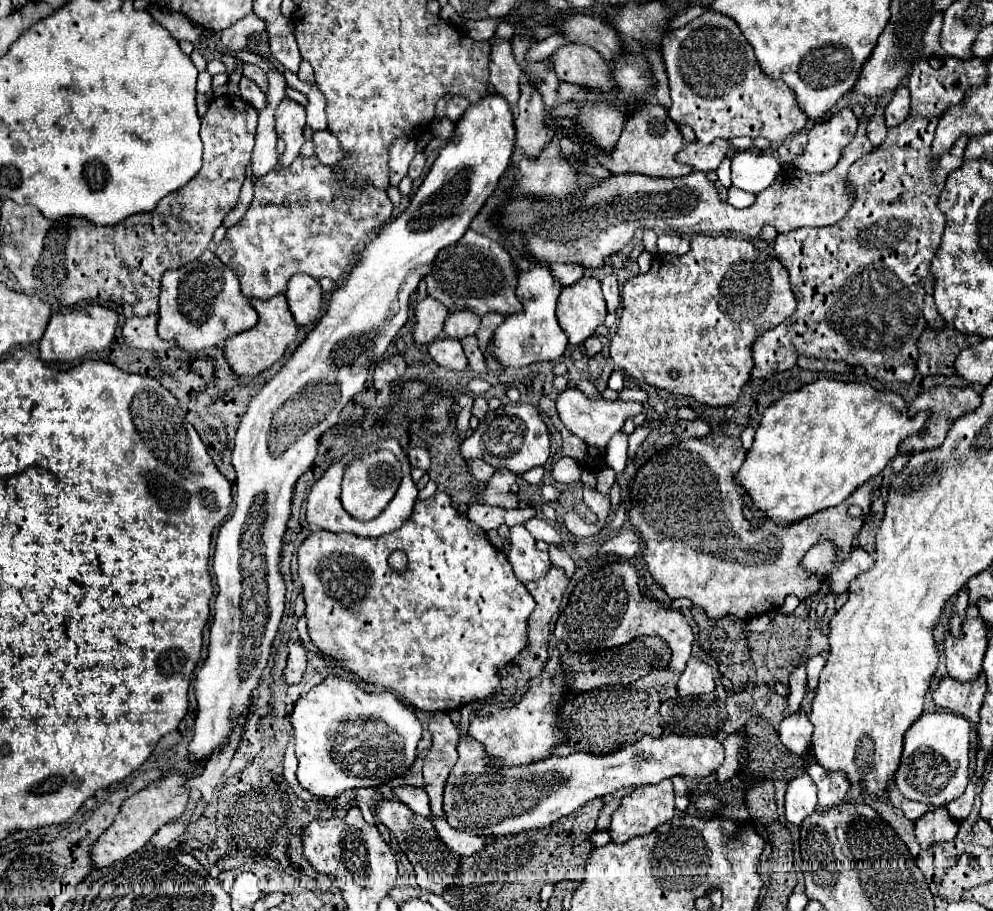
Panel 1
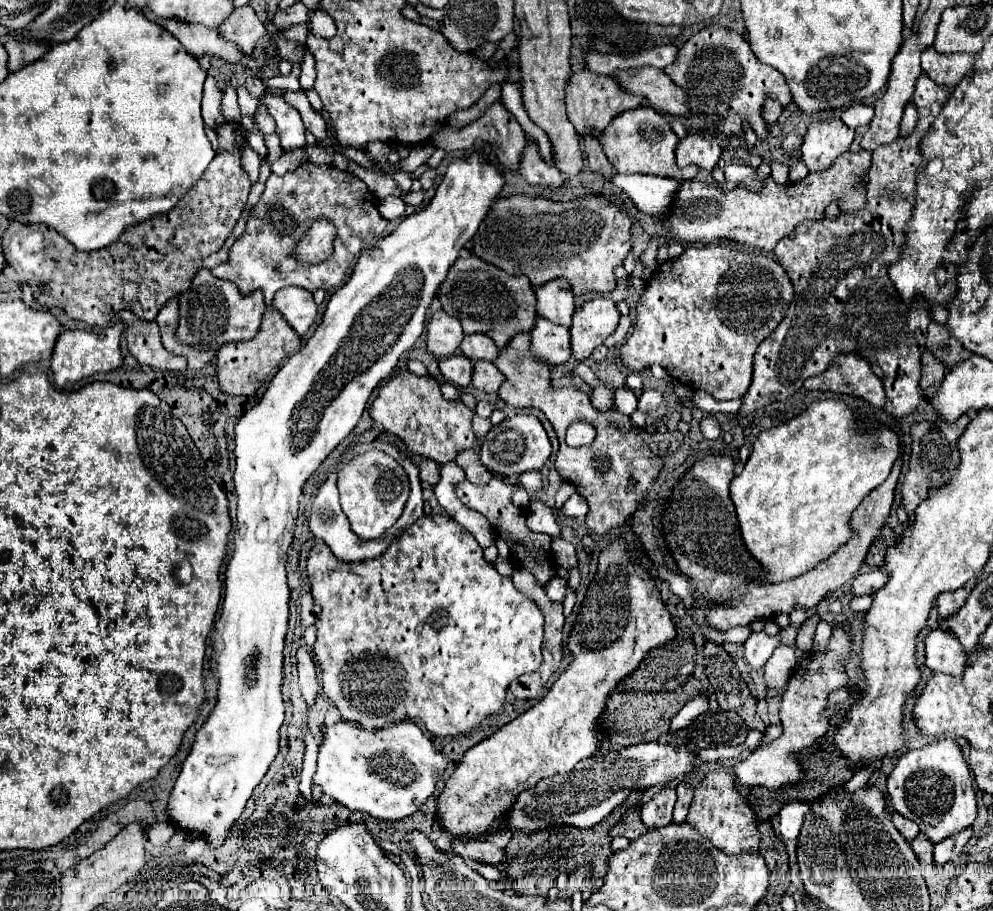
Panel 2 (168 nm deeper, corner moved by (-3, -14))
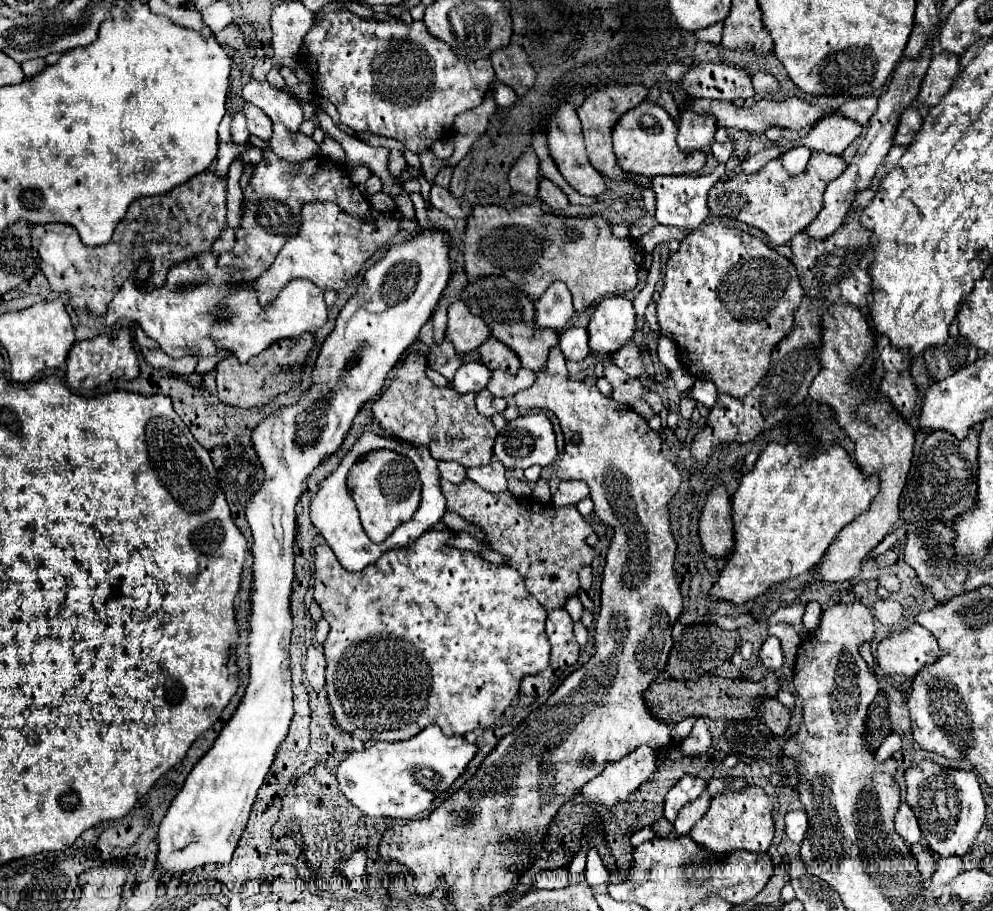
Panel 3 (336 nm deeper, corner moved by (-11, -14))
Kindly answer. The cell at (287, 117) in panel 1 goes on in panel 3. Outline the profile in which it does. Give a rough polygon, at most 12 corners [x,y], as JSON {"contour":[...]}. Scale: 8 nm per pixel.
{"contour":[[250,80],[242,96],[274,124],[300,132],[304,112],[268,82]]}

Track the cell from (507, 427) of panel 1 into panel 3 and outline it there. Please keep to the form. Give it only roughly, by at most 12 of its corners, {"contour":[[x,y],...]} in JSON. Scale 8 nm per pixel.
{"contour":[[544,414],[508,422],[494,456],[508,470],[554,462],[556,436]]}

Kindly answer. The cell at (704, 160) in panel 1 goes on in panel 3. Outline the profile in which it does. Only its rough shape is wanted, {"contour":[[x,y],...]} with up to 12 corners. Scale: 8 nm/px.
{"contour":[[680,106],[678,146],[682,152],[708,150],[714,142],[714,116]]}

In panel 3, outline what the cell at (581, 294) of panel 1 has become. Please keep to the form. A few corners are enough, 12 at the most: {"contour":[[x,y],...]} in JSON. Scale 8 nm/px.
{"contour":[[622,296],[604,298],[588,324],[592,354],[608,356],[634,334]]}

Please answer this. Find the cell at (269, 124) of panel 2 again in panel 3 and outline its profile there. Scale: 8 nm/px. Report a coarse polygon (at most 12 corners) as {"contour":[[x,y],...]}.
{"contour":[[252,104],[244,114],[250,134],[268,140],[272,136],[272,120]]}

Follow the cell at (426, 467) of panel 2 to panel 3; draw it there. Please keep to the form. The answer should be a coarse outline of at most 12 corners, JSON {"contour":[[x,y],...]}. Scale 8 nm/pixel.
{"contour":[[440,462],[440,476],[452,484],[466,478],[464,466]]}

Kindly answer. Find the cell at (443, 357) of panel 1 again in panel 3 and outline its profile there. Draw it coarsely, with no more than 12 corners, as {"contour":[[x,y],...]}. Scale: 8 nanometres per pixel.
{"contour":[[466,362],[454,374],[456,392],[480,392],[490,380],[482,362]]}

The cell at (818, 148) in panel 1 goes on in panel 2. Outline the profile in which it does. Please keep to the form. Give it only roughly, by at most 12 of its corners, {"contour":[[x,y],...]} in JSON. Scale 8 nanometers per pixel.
{"contour":[[840,118],[812,120],[802,140],[810,172],[848,152],[854,130]]}

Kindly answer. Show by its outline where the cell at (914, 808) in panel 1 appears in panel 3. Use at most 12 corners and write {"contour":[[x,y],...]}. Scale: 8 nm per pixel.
{"contour":[[906,802],[896,812],[896,832],[912,846],[922,840]]}

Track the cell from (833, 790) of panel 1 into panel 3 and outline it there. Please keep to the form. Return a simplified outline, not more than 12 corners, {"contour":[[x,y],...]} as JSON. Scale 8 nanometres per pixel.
{"contour":[[890,734],[874,752],[876,762],[892,758],[900,750],[900,736]]}

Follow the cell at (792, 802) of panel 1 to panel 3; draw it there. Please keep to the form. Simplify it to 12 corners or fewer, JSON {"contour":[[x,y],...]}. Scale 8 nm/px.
{"contour":[[792,810],[784,818],[786,834],[800,844],[808,818],[804,810]]}

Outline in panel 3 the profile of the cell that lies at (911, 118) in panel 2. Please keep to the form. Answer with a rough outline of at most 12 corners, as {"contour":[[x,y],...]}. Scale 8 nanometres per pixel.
{"contour":[[918,108],[900,116],[894,144],[912,144],[924,122]]}

